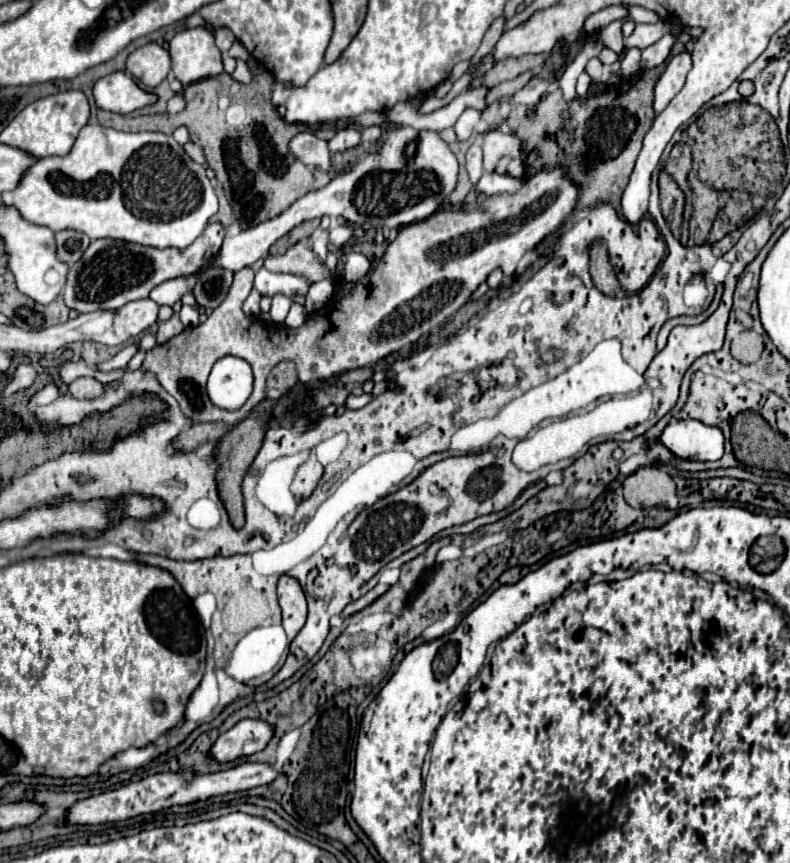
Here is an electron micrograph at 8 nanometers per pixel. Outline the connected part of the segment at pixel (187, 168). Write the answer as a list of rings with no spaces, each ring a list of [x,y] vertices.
[[[85,125],[77,139],[73,149],[65,155],[65,157],[45,157],[35,161],[21,177],[19,185],[13,191],[3,191],[1,193],[1,205],[3,207],[15,207],[21,217],[33,225],[45,225],[53,231],[63,231],[63,229],[75,229],[85,233],[89,239],[103,239],[103,237],[111,237],[111,239],[121,239],[121,241],[131,241],[131,243],[139,243],[139,245],[147,245],[147,247],[157,247],[157,249],[165,249],[165,247],[189,247],[207,227],[209,219],[217,213],[217,195],[205,175],[205,167],[195,163],[185,151],[183,147],[169,135],[163,133],[123,133],[117,129],[109,129],[109,127],[101,127],[101,125]]]

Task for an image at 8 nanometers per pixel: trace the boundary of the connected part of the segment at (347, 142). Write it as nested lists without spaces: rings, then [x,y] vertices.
[[[345,127],[345,129],[339,129],[335,133],[335,137],[329,141],[329,151],[331,153],[337,153],[337,151],[345,151],[345,149],[351,149],[355,145],[359,145],[361,137],[359,137],[359,131],[353,129],[353,127]]]

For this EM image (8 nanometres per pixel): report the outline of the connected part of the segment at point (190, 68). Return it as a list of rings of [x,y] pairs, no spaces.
[[[205,27],[179,31],[169,41],[173,75],[185,85],[223,73],[221,51]]]

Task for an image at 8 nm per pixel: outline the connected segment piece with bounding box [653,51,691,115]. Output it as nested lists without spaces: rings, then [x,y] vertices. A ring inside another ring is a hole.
[[[689,51],[673,57],[667,65],[667,71],[663,73],[663,77],[657,81],[655,85],[655,99],[653,99],[653,111],[655,115],[659,115],[669,101],[683,89],[685,85],[685,75],[691,69],[691,55]]]

